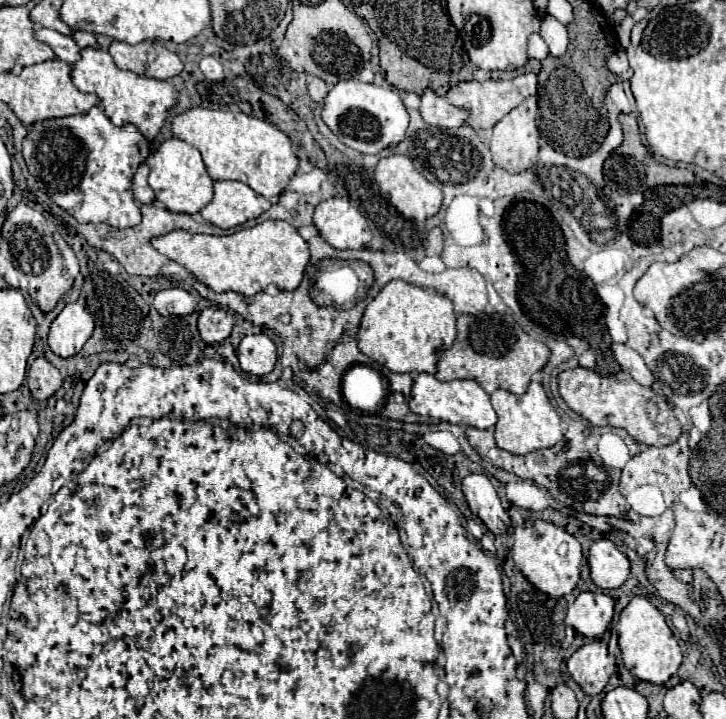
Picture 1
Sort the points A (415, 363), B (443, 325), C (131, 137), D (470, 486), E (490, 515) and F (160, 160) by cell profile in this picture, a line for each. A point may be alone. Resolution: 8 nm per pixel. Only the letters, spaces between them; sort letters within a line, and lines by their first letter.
A B
C
D E
F

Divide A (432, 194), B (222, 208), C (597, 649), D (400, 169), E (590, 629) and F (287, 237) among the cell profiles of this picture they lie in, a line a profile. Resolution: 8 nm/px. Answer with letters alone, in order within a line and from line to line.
A D
B
C
E
F

